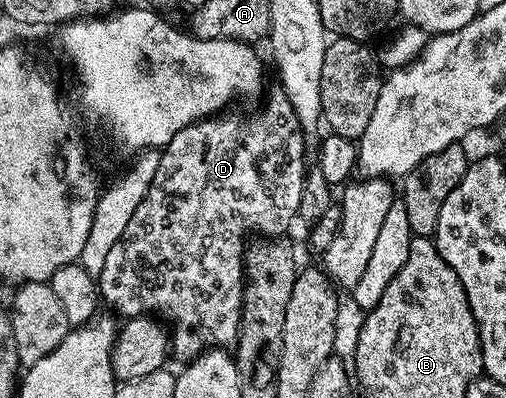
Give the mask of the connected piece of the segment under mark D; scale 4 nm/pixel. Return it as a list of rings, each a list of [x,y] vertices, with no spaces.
[[[273,87],[269,98],[265,101],[265,106],[258,113],[253,113],[250,117],[244,117],[241,113],[228,113],[206,117],[196,121],[193,125],[183,127],[160,150],[159,171],[155,171],[155,179],[151,179],[151,187],[143,203],[135,207],[135,215],[131,215],[123,235],[119,235],[115,247],[111,247],[111,252],[107,254],[107,259],[103,262],[103,271],[95,279],[100,300],[104,304],[106,301],[114,309],[112,312],[118,318],[156,315],[168,322],[171,326],[171,353],[174,358],[178,357],[181,363],[192,361],[206,349],[228,350],[236,346],[241,326],[243,291],[245,290],[245,246],[250,236],[248,233],[253,232],[253,235],[260,235],[265,239],[288,234],[289,224],[293,219],[295,221],[300,211],[300,192],[303,191],[307,170],[307,162],[305,163],[307,142],[299,119],[295,115],[295,109],[291,107],[291,99],[287,99],[287,95],[280,87]]]

